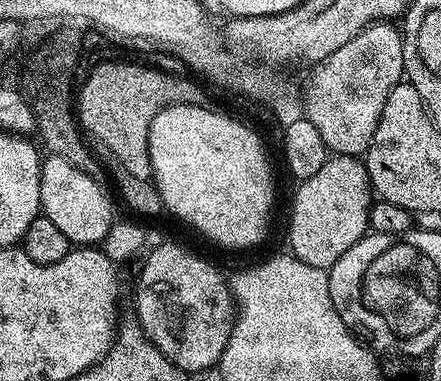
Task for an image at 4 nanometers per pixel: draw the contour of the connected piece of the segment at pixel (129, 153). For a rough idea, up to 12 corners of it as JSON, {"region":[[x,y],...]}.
{"region":[[97,63],[78,124],[119,167],[152,180],[150,126],[172,104],[203,105],[184,76]]}

